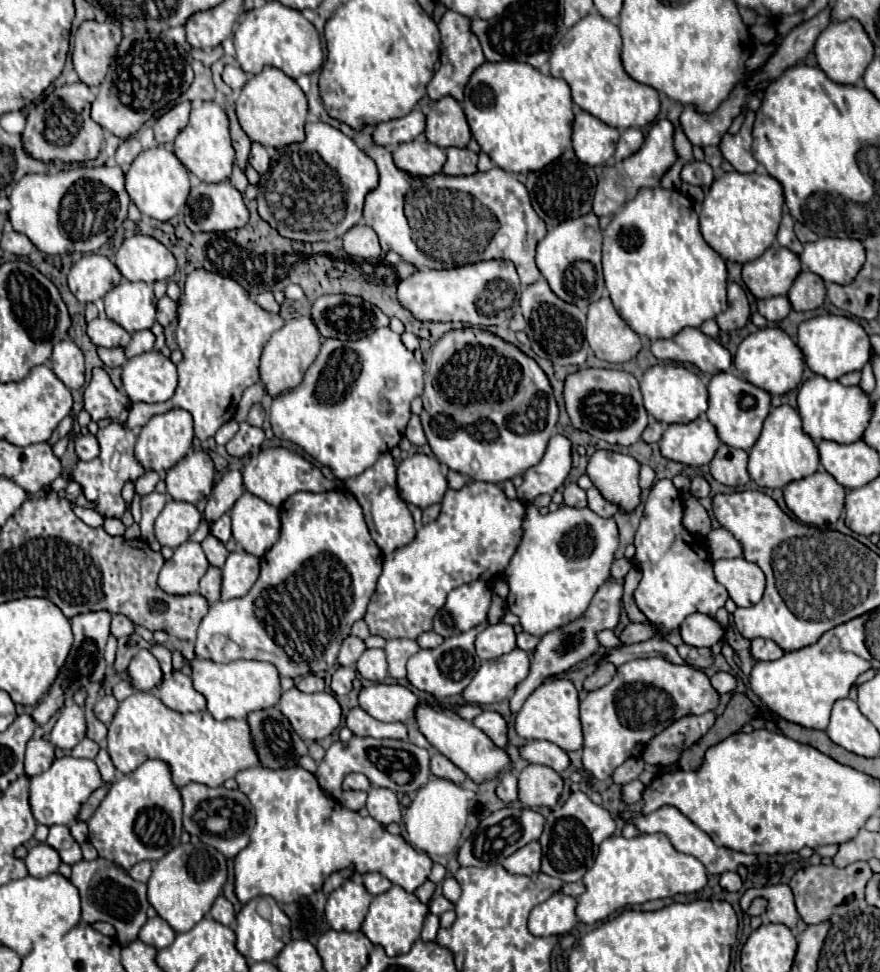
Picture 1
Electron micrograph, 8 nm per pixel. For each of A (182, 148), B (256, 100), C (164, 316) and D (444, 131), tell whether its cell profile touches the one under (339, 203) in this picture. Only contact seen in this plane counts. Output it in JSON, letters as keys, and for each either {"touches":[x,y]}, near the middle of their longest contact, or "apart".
{"A":"apart","B":{"touches":[292,143]},"C":"apart","D":"apart"}

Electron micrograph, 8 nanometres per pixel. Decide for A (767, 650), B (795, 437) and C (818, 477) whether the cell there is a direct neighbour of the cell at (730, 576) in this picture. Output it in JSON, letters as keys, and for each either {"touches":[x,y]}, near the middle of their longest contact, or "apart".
{"A":"apart","B":"apart","C":"apart"}

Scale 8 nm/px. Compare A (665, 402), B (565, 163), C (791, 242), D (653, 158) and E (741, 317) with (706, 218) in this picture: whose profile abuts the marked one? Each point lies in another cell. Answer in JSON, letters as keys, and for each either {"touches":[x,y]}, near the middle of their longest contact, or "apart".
{"A":"apart","B":"apart","C":{"touches":[778,226]},"D":"apart","E":"apart"}

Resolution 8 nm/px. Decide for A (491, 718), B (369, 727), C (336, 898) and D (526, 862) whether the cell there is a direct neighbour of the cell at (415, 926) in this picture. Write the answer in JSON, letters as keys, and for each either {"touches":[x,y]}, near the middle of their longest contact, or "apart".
{"A":"apart","B":"apart","C":{"touches":[365,914]},"D":"apart"}

